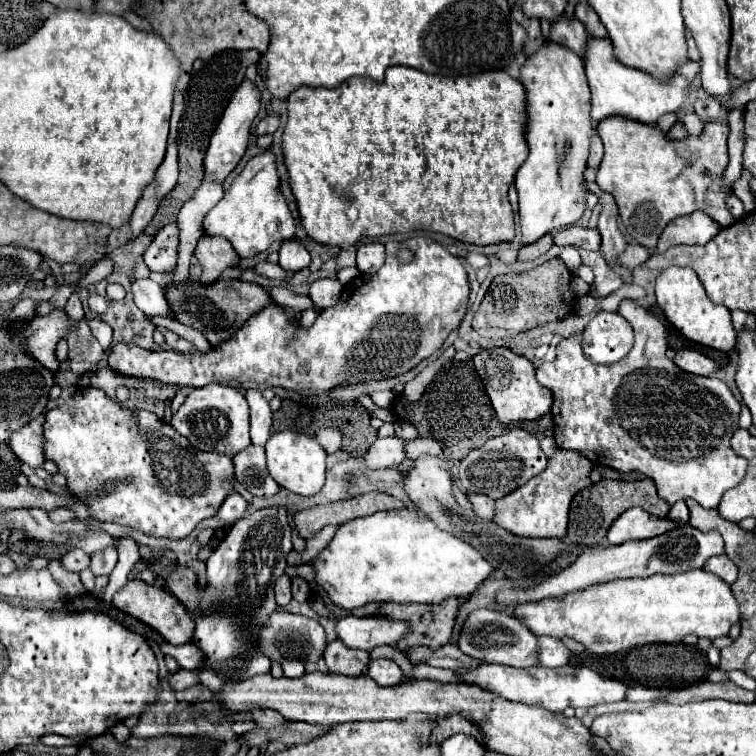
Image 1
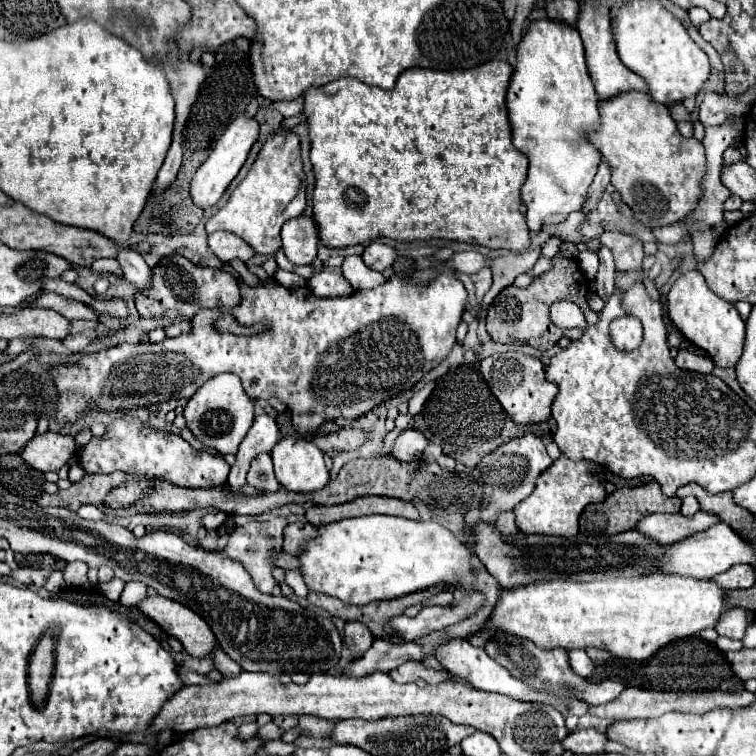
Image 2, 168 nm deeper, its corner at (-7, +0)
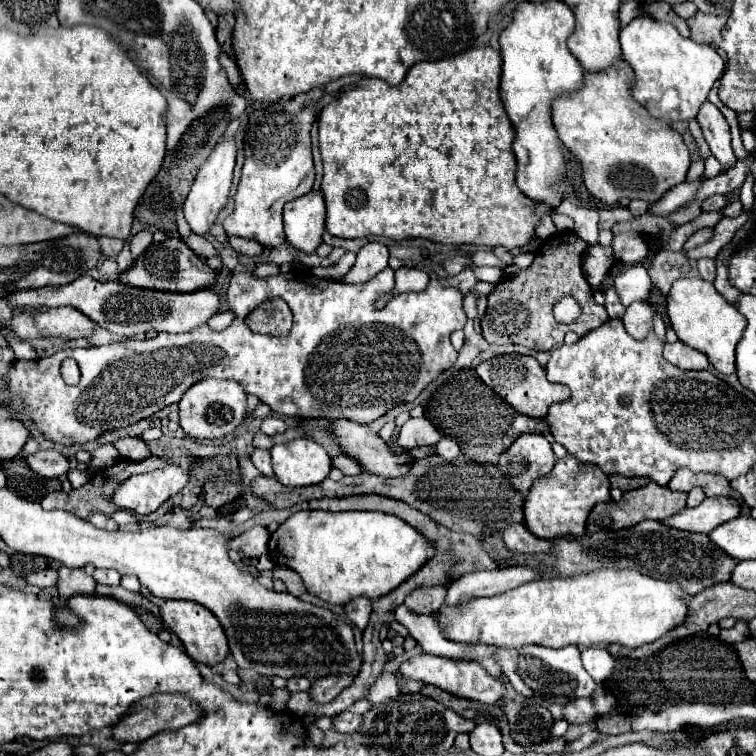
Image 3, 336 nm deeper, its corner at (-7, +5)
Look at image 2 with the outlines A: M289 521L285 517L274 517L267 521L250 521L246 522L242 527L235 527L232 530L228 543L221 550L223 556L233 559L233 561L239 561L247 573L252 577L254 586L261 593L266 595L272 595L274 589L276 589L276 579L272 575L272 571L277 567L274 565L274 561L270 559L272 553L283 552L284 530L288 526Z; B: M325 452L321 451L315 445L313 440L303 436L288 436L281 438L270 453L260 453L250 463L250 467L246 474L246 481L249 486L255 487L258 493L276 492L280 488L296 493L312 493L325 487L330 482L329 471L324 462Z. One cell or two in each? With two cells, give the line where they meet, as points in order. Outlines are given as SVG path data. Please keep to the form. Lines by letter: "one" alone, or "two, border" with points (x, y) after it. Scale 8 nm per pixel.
A: one
B: two, border (270, 453), (275, 479), (281, 487)

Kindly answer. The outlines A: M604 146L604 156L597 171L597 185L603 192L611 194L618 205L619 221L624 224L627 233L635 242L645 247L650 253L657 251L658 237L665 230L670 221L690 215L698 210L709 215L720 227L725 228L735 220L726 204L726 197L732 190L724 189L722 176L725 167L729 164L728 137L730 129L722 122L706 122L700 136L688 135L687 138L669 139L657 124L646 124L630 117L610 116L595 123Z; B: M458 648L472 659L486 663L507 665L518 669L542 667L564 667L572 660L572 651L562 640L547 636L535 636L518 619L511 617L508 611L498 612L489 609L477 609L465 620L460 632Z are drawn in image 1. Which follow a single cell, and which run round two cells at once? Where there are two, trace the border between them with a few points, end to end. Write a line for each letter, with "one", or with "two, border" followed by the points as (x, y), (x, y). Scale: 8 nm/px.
A: one
B: two, border (537, 636), (538, 651), (540, 665)

